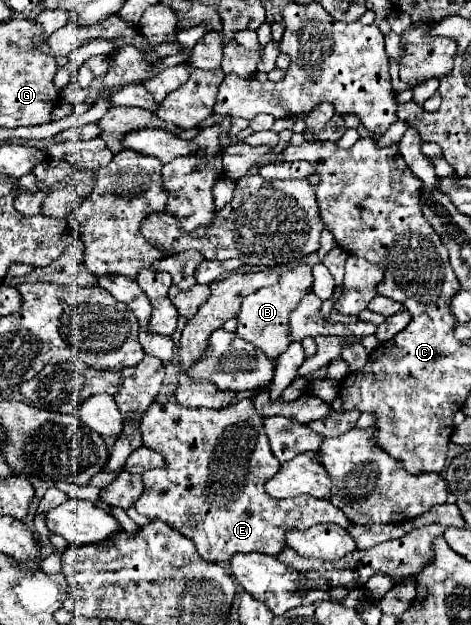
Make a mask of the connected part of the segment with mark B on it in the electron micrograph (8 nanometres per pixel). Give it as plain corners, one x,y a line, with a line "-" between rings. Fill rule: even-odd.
301,263
301,265
295,265
293,269
285,271
277,285
263,287
261,291
255,291
253,295
249,295
243,301
241,313
237,317
237,321
239,321
237,333
243,339
249,339
249,343
263,349
267,357
277,357
291,343
291,339
289,339
289,315
299,305
299,301
311,291
311,287
313,287
313,273
311,273
309,265

